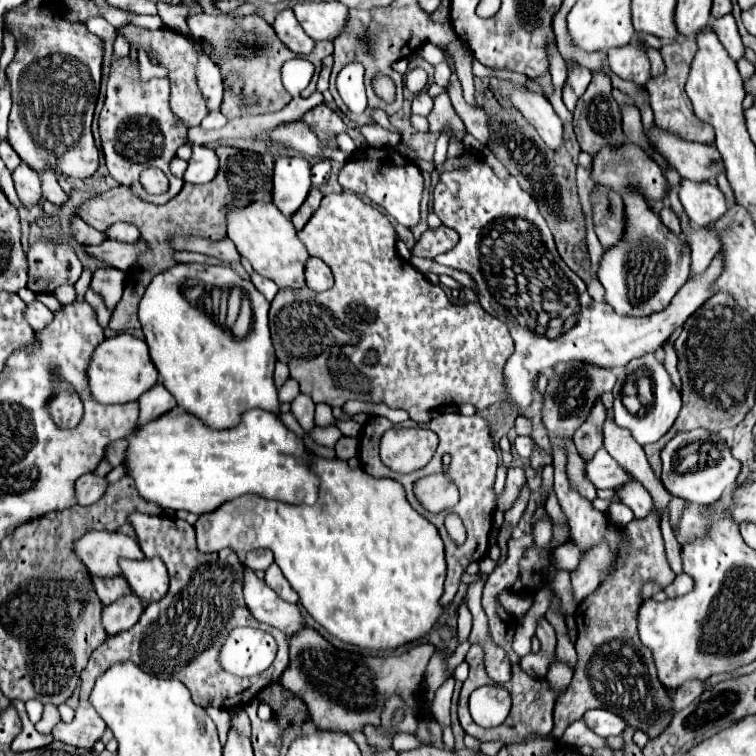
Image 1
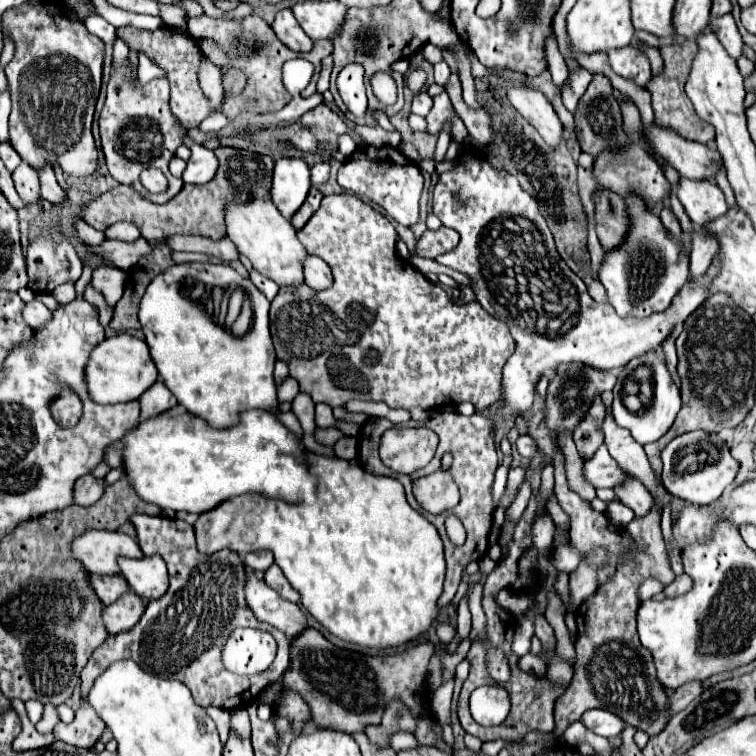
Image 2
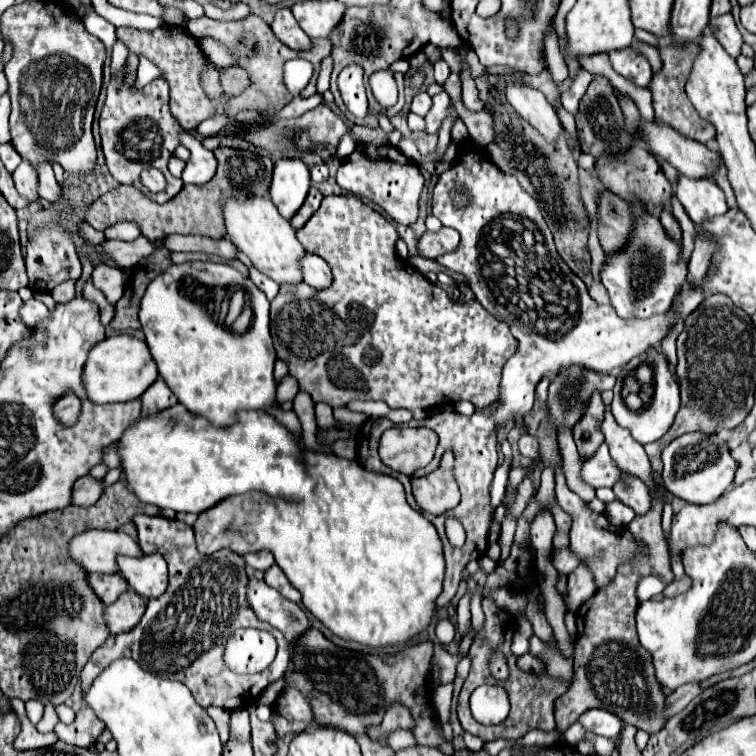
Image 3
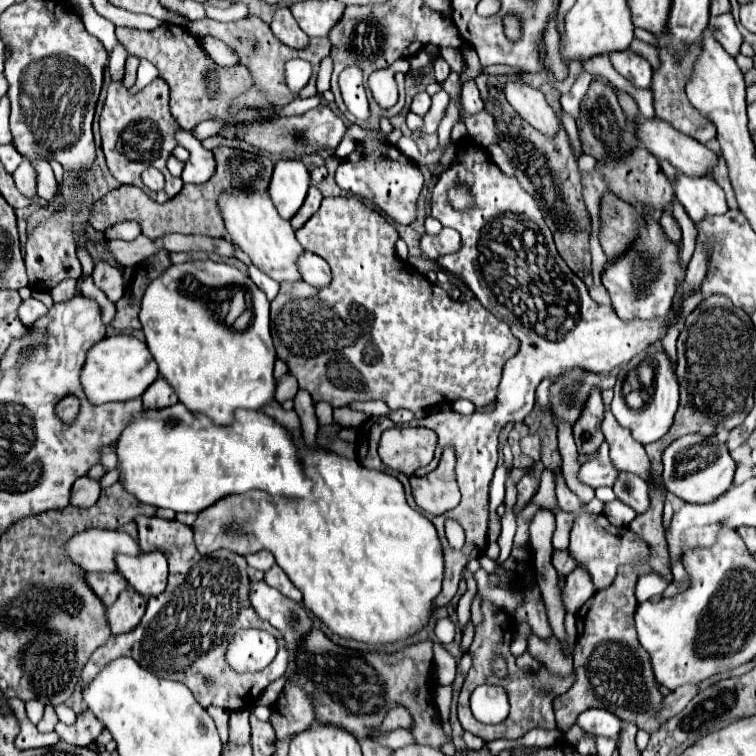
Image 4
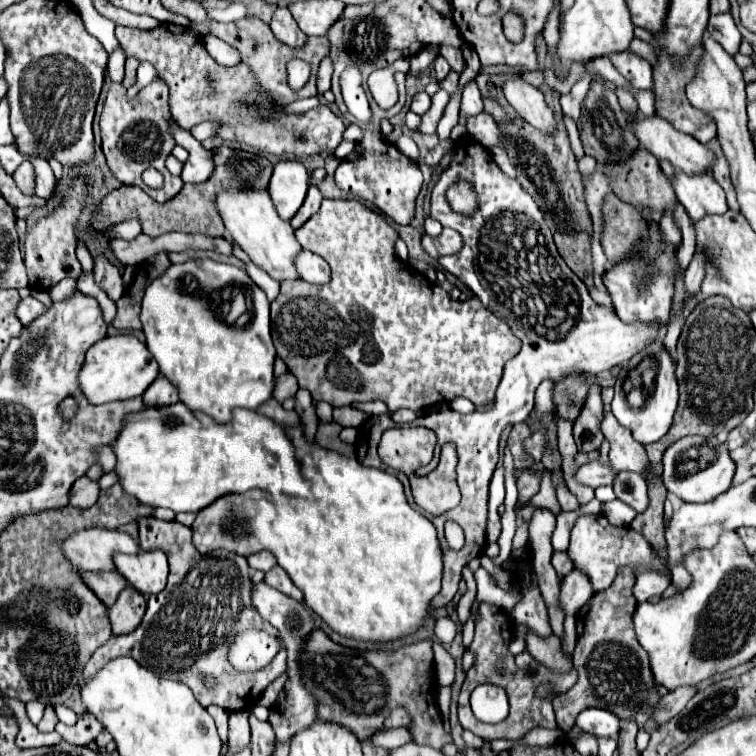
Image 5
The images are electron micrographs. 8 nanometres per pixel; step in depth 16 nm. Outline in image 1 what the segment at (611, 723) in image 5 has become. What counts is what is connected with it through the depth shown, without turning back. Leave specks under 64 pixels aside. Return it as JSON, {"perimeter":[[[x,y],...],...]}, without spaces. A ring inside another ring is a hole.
{"perimeter":[[[588,710],[584,714],[588,726],[598,734],[598,736],[618,736],[624,732],[624,728],[628,726],[620,716],[616,716],[614,712],[608,710]]]}

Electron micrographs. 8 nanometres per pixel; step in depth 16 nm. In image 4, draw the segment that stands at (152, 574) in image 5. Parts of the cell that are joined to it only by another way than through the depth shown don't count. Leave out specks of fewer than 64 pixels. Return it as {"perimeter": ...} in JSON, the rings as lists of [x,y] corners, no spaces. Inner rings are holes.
{"perimeter":[[[150,552],[140,556],[116,556],[118,572],[128,580],[128,584],[144,598],[158,596],[164,592],[168,582],[168,564],[164,554]]]}

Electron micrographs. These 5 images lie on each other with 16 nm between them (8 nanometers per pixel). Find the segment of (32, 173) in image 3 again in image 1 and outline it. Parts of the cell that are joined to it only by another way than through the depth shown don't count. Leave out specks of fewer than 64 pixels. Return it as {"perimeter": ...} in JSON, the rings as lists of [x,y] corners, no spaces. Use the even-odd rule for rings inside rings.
{"perimeter":[[[20,164],[14,170],[14,184],[16,184],[16,194],[22,202],[24,208],[32,208],[38,206],[42,202],[42,182],[40,176],[36,172],[32,172],[32,168]]]}

